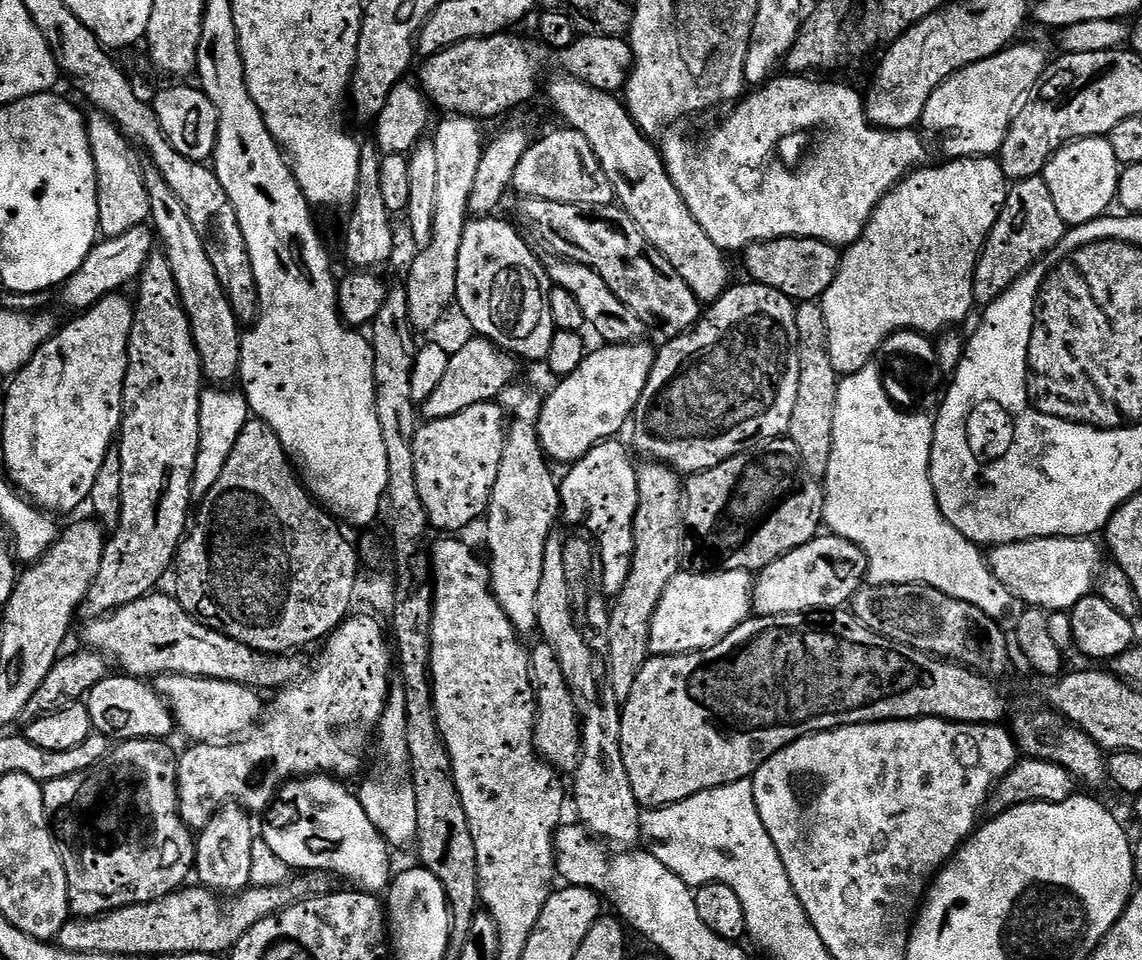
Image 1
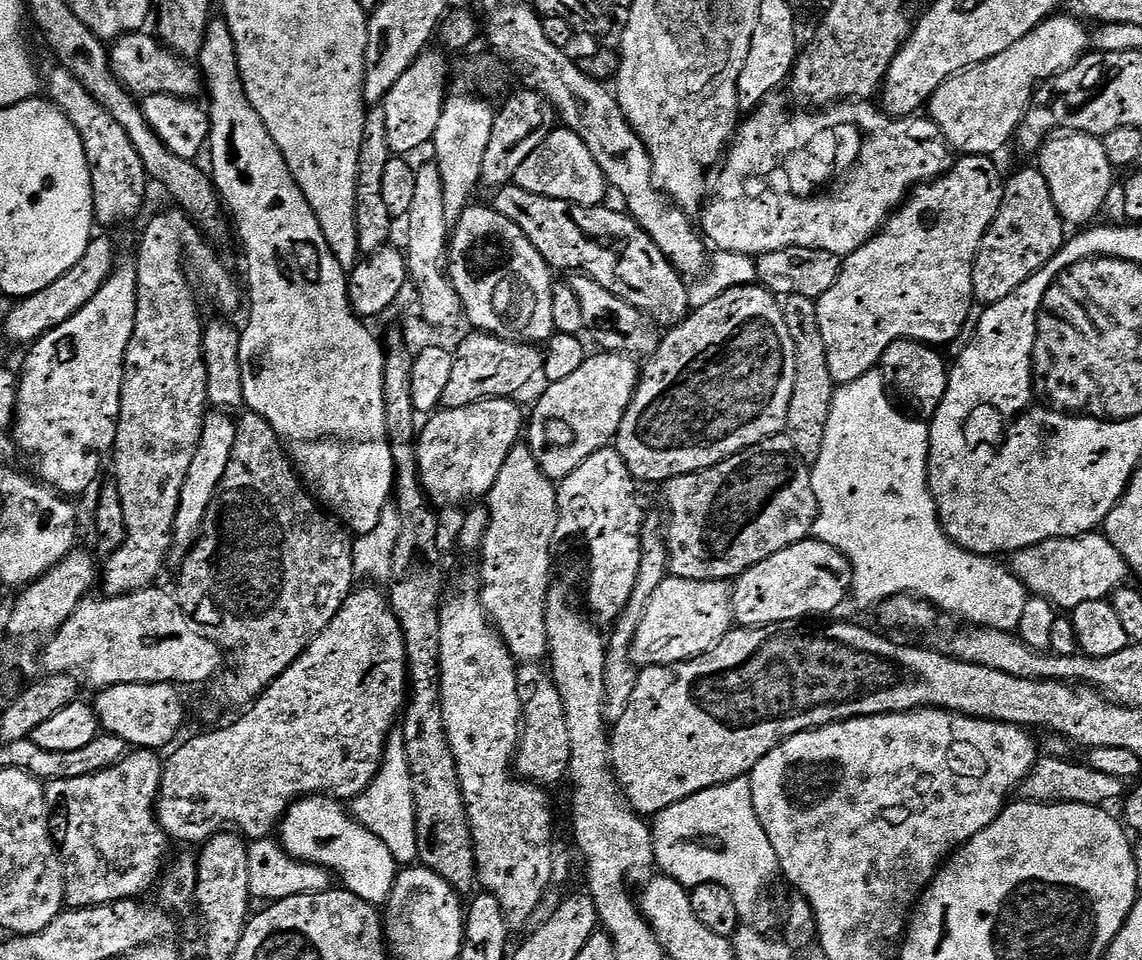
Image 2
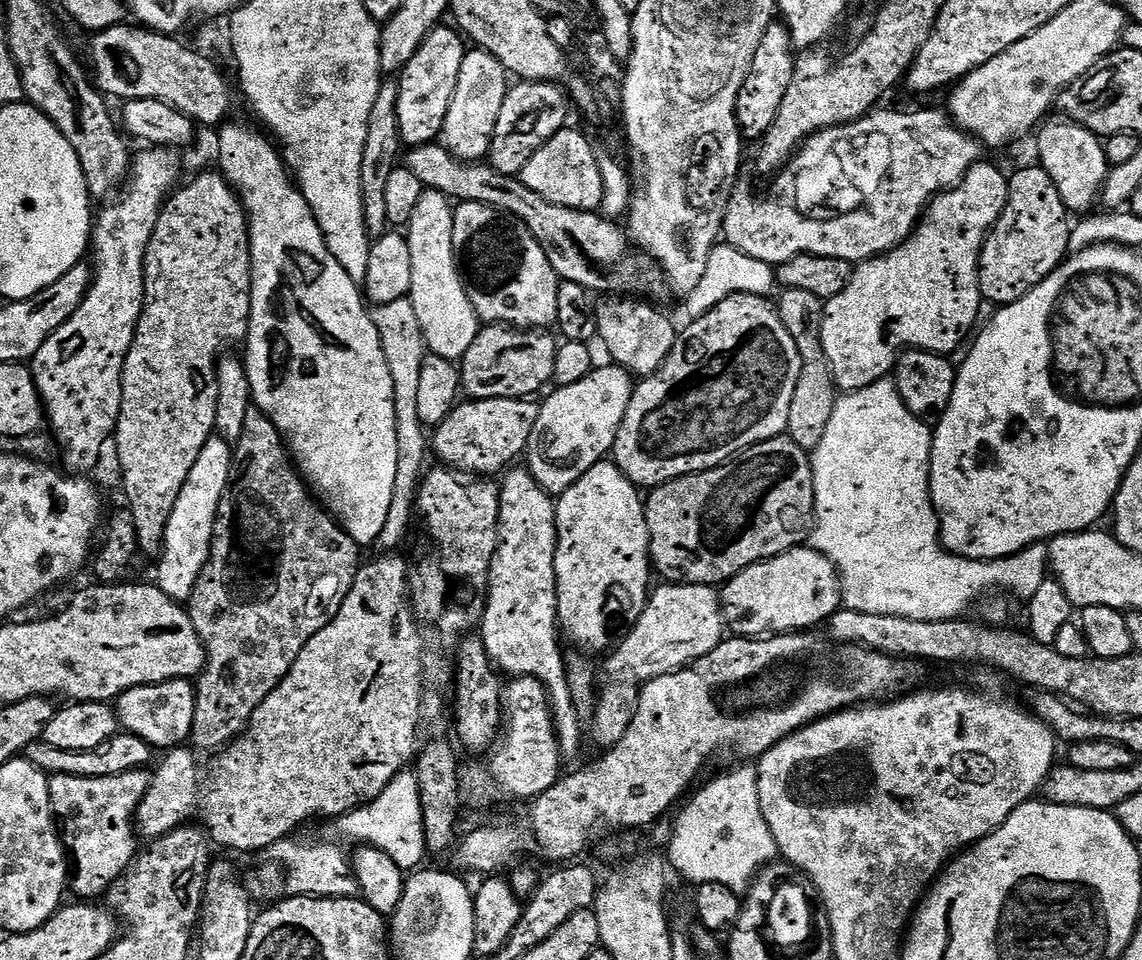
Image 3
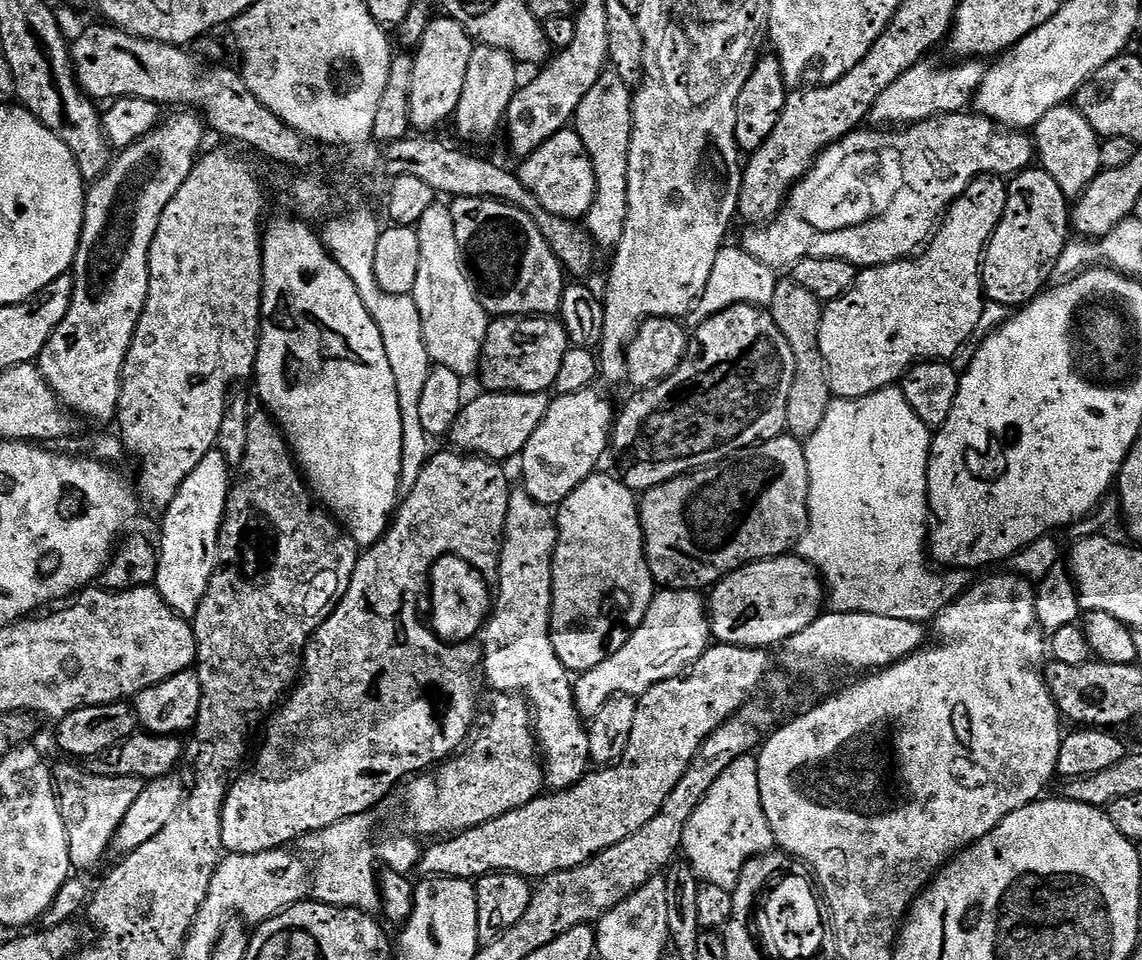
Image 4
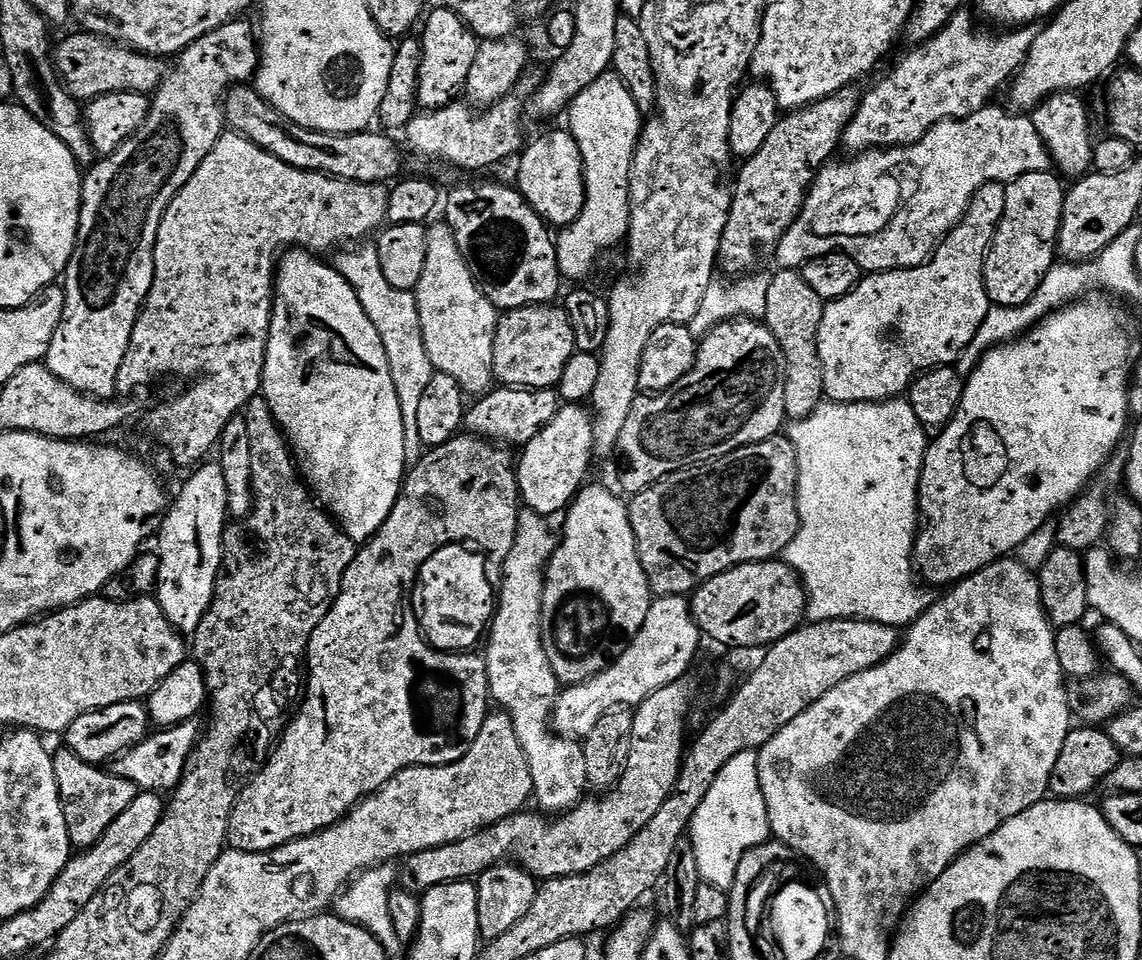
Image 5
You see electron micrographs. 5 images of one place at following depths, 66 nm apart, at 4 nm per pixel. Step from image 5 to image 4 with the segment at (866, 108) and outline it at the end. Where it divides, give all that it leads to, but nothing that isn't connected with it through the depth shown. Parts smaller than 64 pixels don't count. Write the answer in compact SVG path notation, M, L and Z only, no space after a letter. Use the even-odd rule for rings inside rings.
M968 58L956 62L953 68L935 68L929 62L916 64L894 86L888 87L874 102L871 123L876 126L907 126L928 120L932 116L944 116L948 112L963 112L973 103L976 90L984 81L985 65L979 59Z

